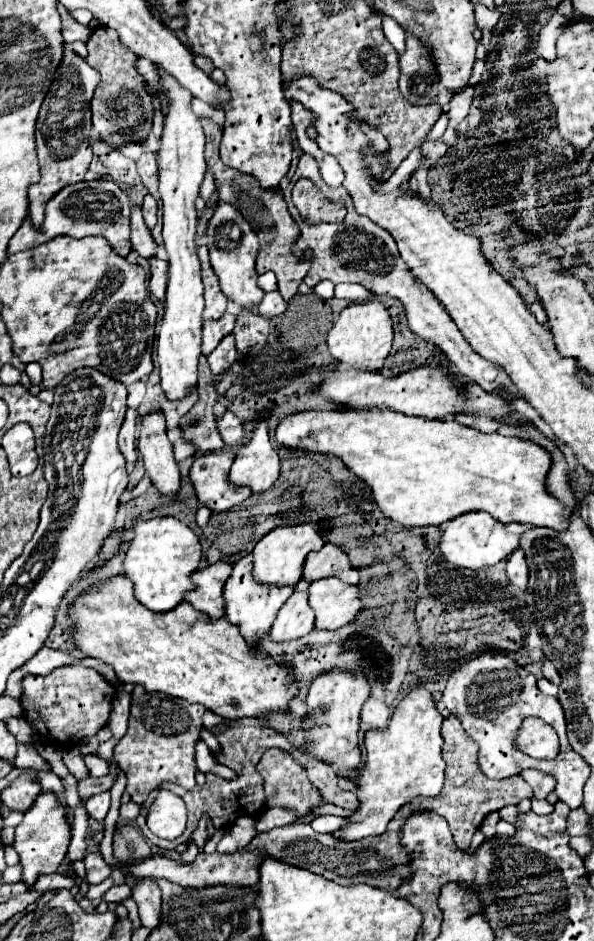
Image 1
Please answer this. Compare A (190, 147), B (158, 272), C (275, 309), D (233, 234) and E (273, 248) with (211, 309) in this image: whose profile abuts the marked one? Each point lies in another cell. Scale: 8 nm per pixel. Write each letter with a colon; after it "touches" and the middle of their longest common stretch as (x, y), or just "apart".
A: touches (203, 293)
B: apart
C: apart
D: touches (217, 277)
E: apart

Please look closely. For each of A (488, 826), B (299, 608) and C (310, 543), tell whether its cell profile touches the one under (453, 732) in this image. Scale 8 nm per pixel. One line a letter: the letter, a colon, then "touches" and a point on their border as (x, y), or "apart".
A: touches (486, 816)
B: apart
C: apart

